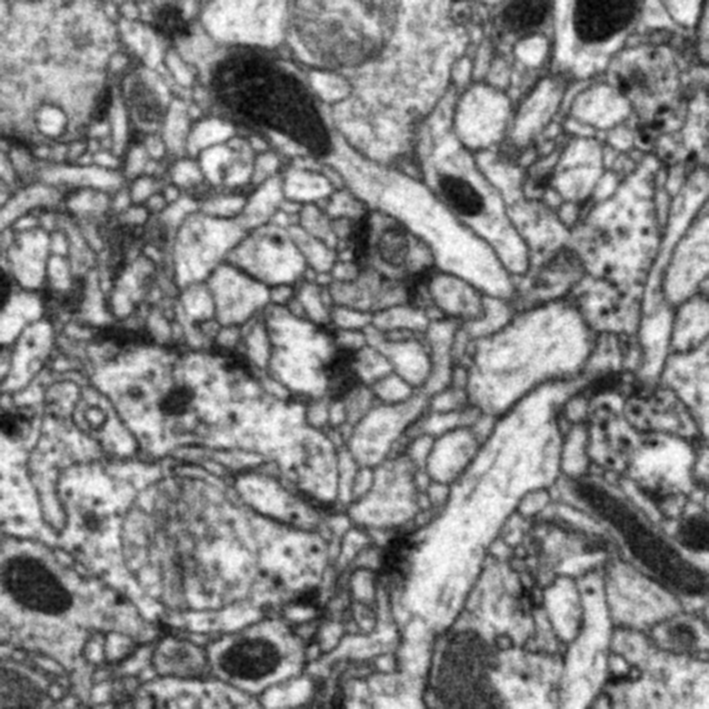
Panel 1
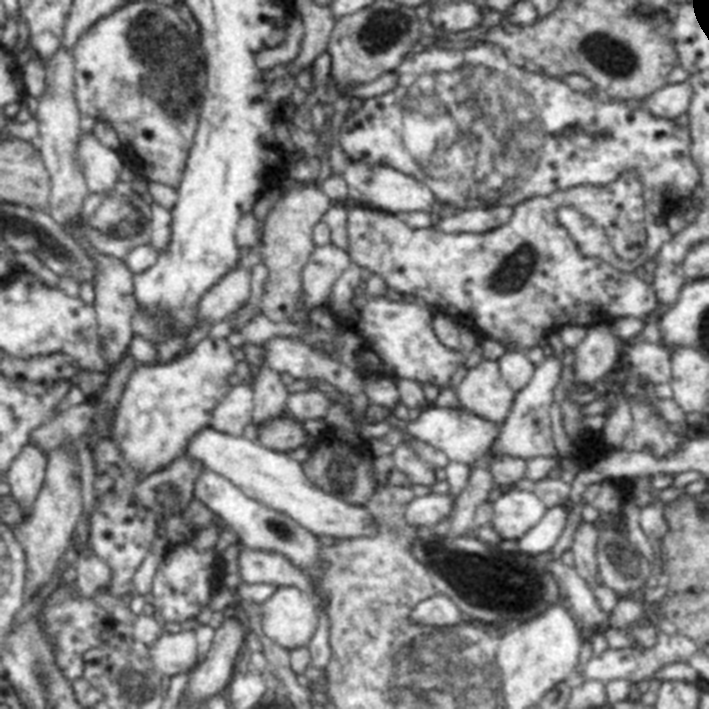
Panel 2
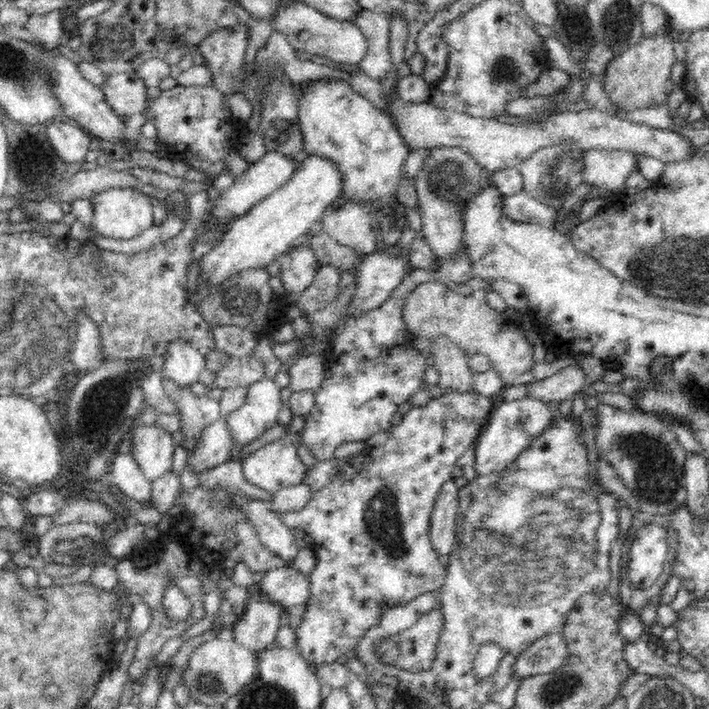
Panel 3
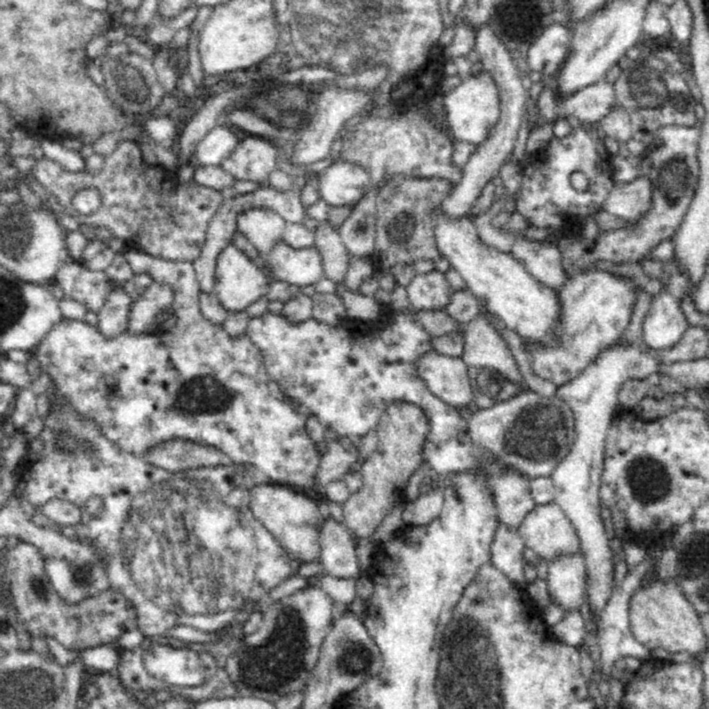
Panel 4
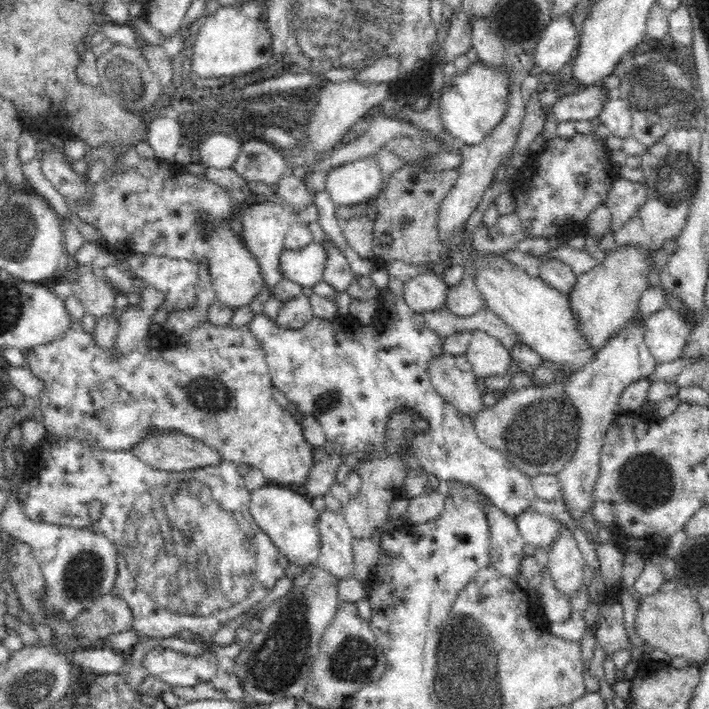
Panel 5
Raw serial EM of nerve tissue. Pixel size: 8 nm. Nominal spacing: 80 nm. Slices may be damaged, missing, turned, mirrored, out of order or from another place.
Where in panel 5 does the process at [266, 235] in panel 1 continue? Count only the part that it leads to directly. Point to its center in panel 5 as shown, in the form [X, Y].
[306, 266]

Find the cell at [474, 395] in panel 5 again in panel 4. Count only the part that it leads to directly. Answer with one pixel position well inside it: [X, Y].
[447, 378]

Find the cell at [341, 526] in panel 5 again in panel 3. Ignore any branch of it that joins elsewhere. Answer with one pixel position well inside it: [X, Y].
[562, 385]

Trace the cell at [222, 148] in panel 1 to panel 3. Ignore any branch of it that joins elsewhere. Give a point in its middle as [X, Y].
[151, 446]

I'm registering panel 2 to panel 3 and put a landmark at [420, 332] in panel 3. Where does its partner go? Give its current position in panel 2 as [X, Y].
[312, 299]

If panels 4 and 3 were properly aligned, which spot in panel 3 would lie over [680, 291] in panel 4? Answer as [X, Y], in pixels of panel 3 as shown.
[319, 25]

